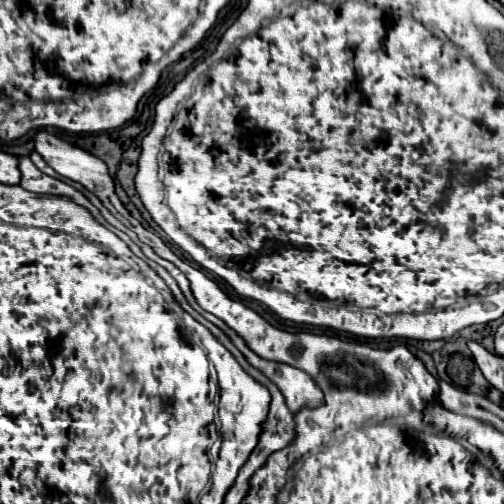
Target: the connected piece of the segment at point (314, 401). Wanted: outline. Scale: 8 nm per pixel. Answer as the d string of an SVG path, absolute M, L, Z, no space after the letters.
M224 324L222 330L230 332L230 340L246 356L246 360L254 368L264 372L280 388L280 392L286 398L286 404L288 404L288 408L292 412L300 410L300 406L320 406L320 402L322 402L320 388L316 384L312 384L312 378L308 374L304 374L302 370L298 370L298 368L294 368L290 364L282 364L282 362L272 362L272 360L260 358L256 352L252 352L246 346L246 342L230 326Z

